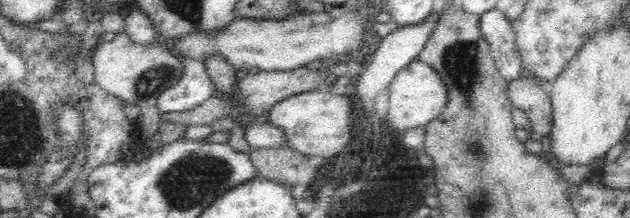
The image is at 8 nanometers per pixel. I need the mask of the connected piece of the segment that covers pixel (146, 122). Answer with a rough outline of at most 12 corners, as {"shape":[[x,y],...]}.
{"shape":[[100,40],[94,83],[140,108],[139,144],[163,125],[158,96],[182,77],[160,41]]}

